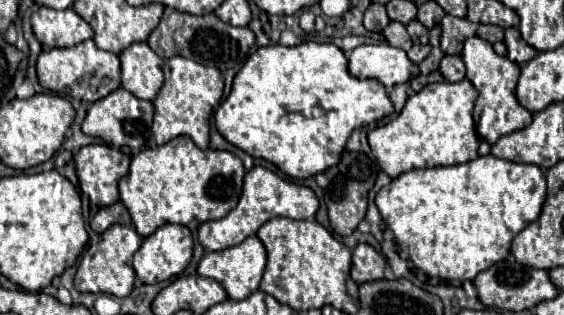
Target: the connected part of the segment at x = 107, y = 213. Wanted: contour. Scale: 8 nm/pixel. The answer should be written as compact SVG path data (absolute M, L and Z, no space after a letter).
M116 202L112 206L102 208L90 221L91 229L94 232L98 232L98 234L102 234L112 224L124 224L124 226L130 226L132 224L130 214L128 214L128 210L124 208L122 202Z

